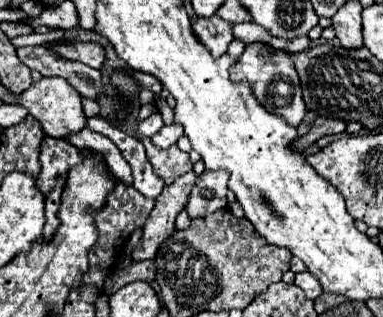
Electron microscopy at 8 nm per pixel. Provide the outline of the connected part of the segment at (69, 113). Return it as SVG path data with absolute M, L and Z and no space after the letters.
M42 77L38 83L32 83L24 95L20 95L20 105L42 125L44 133L50 137L66 137L68 133L80 131L86 127L86 117L82 111L80 93L62 77Z

